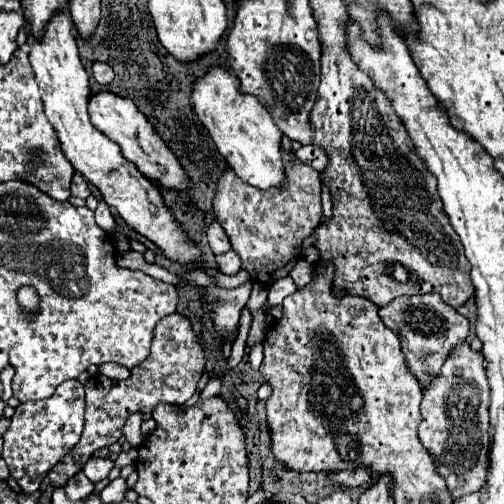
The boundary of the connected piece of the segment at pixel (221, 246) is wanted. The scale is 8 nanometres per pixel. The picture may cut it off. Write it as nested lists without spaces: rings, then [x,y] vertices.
[[[213,221],[213,223],[209,225],[209,229],[207,229],[207,239],[209,239],[209,247],[213,249],[215,255],[225,253],[225,251],[231,249],[229,239],[227,239],[227,233],[225,233],[225,229],[219,225],[219,221]]]

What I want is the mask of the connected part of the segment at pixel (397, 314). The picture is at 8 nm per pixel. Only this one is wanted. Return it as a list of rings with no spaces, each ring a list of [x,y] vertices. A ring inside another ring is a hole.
[[[435,293],[393,299],[391,303],[383,305],[379,309],[379,317],[399,337],[407,365],[409,365],[411,373],[417,377],[421,389],[425,389],[425,385],[429,385],[431,377],[435,377],[435,373],[439,373],[443,361],[447,359],[451,345],[463,343],[469,333],[467,317],[457,313],[451,305],[443,303],[441,297]]]

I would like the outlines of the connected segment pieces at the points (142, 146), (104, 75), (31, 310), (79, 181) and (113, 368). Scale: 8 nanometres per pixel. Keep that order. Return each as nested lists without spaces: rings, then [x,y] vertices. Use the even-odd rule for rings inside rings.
[[[97,91],[89,95],[89,117],[91,123],[107,135],[111,141],[115,141],[121,147],[121,153],[127,161],[135,163],[137,169],[151,181],[157,181],[163,187],[169,189],[185,189],[189,179],[183,173],[183,167],[179,165],[177,157],[167,149],[165,141],[155,133],[155,129],[149,125],[147,117],[135,107],[135,103],[127,97],[119,97],[111,91]]]
[[[93,63],[93,77],[97,83],[107,85],[113,79],[113,69],[107,63]]]
[[[31,285],[17,289],[17,303],[21,307],[21,313],[29,321],[33,321],[37,317],[37,313],[39,313],[39,293]]]
[[[75,173],[75,175],[73,175],[71,195],[73,195],[73,197],[81,197],[81,199],[87,199],[87,197],[89,197],[89,187],[87,187],[87,181],[83,179],[81,173]]]
[[[115,363],[101,365],[101,373],[107,375],[109,379],[127,379],[131,375],[127,369],[123,369],[123,365],[115,365]]]

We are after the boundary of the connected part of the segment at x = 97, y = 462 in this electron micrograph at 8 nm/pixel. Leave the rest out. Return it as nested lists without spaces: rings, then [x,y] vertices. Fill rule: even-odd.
[[[91,457],[91,459],[83,465],[83,473],[85,473],[93,483],[99,483],[101,479],[105,479],[111,469],[113,469],[113,461],[107,459],[107,457]]]

